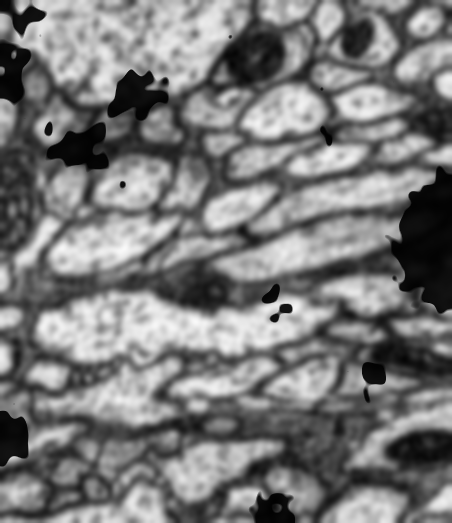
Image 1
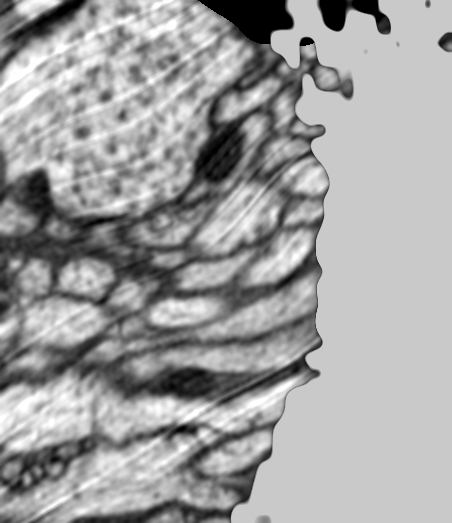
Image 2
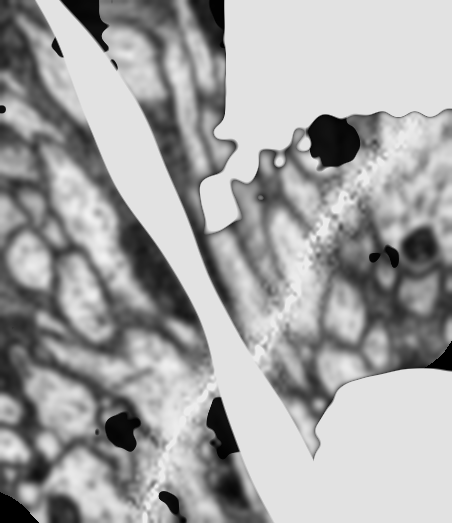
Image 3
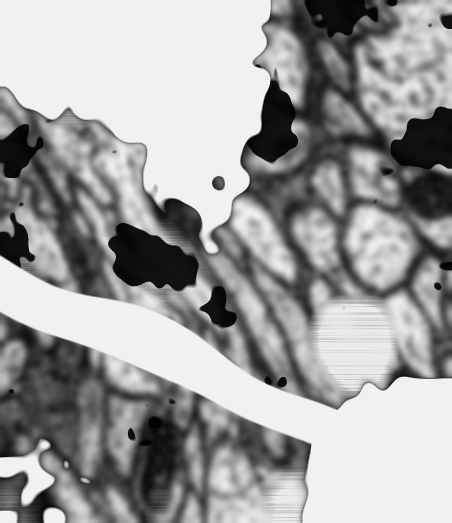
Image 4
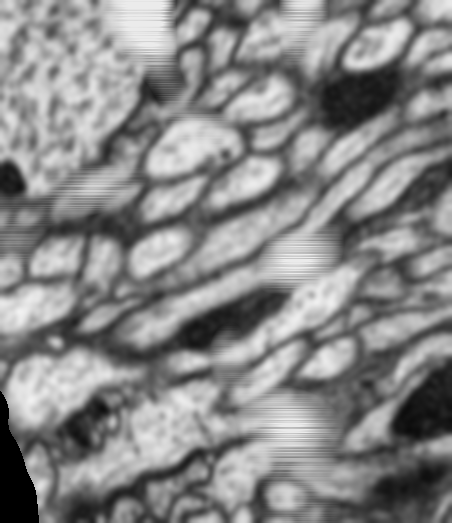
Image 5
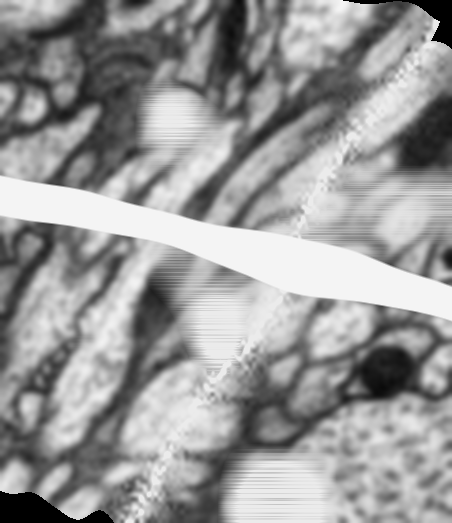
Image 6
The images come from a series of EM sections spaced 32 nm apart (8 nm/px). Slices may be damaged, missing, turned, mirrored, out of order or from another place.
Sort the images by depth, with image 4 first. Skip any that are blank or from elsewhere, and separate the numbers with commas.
4, 1, 6, 2, 5, 3

